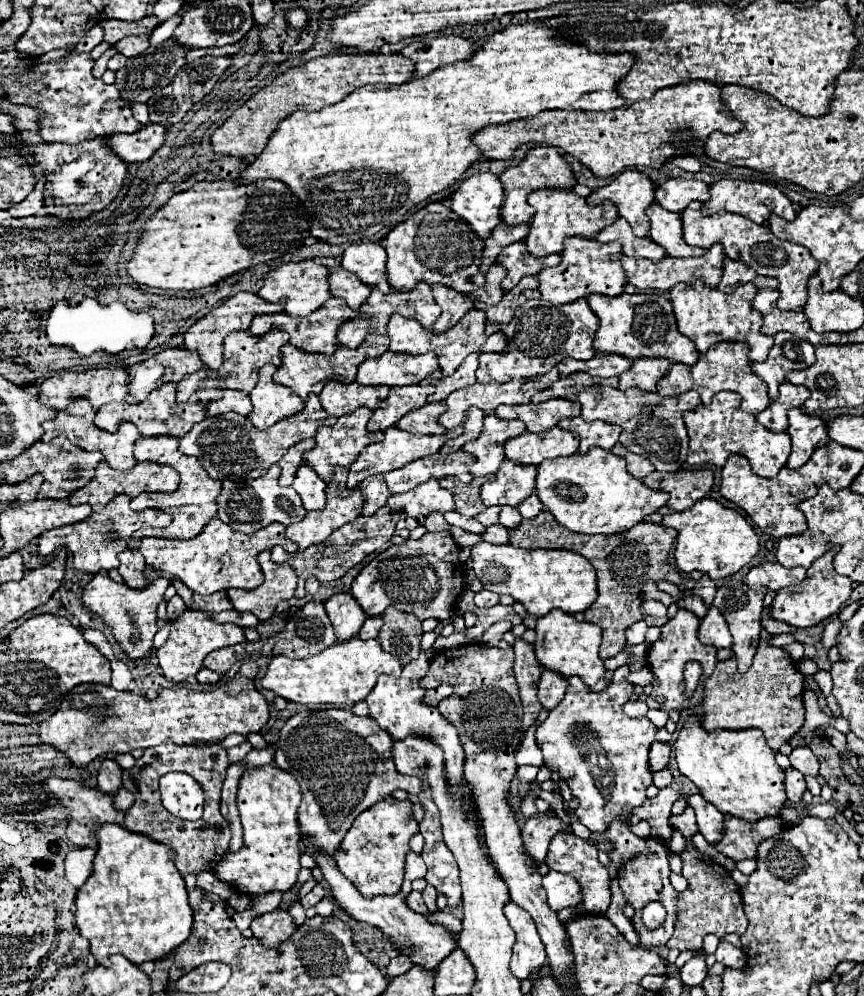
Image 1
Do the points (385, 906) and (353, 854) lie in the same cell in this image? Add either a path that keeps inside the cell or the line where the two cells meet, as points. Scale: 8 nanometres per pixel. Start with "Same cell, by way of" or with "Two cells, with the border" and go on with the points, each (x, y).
Two cells, with the border (334, 861), (342, 875), (368, 899), (377, 898), (377, 896), (394, 896), (401, 892)

